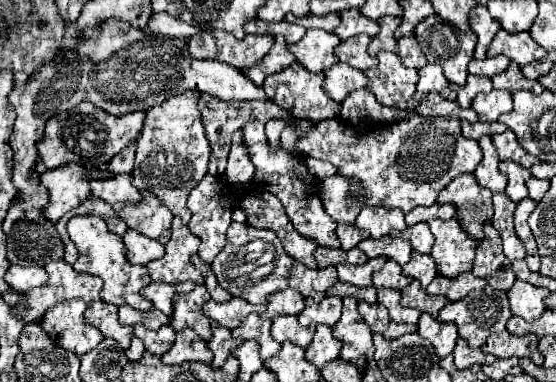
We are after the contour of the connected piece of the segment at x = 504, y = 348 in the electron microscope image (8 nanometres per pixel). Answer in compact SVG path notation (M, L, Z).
M504 330L498 334L492 334L482 347L483 352L491 353L497 358L509 358L509 356L525 356L529 358L531 354L531 344L537 344L539 338L537 336L511 336Z

